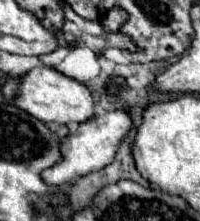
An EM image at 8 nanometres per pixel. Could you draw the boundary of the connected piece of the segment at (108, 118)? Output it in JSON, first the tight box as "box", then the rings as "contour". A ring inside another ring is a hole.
{"box":[43,111,131,187],"contour":[[[113,111],[113,113],[105,113],[105,115],[99,115],[87,123],[79,123],[79,127],[75,131],[69,133],[67,141],[61,143],[61,151],[63,151],[63,161],[57,163],[55,167],[51,169],[45,169],[43,171],[43,179],[45,183],[49,185],[59,185],[59,187],[65,187],[69,181],[81,177],[81,175],[87,175],[91,171],[97,171],[97,169],[103,169],[105,165],[109,165],[115,157],[115,151],[121,143],[121,139],[127,135],[131,127],[131,117],[125,113],[125,111]]]}

